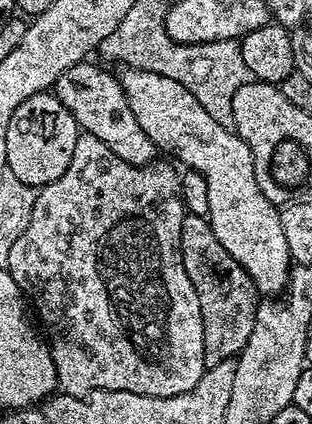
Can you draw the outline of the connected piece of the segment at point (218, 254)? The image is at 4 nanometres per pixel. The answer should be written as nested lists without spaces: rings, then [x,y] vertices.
[[[187,213],[184,223],[180,223],[180,239],[184,271],[188,271],[188,279],[192,279],[192,287],[196,287],[196,295],[200,299],[207,366],[237,358],[248,343],[248,335],[252,335],[260,304],[259,291],[248,271],[244,271],[228,251],[224,251],[207,218]]]

